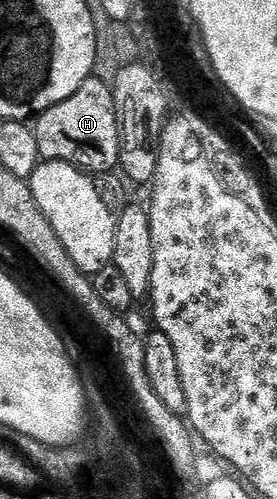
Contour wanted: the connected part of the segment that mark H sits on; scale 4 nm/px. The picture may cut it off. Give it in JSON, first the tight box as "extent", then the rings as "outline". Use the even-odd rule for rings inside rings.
{"extent":[35,76,121,175],"outline":[[[89,76],[79,91],[75,91],[75,95],[40,114],[35,121],[35,132],[39,151],[46,161],[62,161],[90,175],[109,173],[118,168],[121,160],[121,132],[113,90],[109,83],[97,77]]]}

